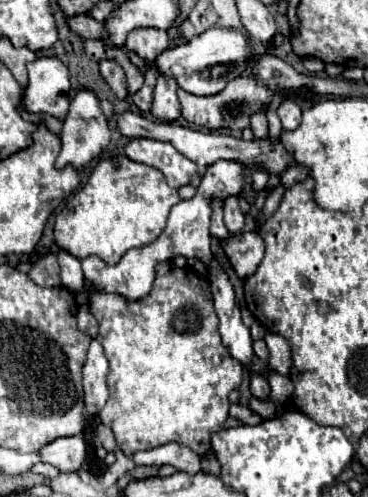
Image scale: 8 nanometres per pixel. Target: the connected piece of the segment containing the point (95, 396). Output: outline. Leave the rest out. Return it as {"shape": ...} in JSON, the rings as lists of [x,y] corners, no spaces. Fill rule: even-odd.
{"shape":[[[93,339],[83,367],[83,391],[85,391],[87,415],[97,415],[107,403],[107,397],[109,397],[107,383],[105,383],[107,371],[109,371],[109,363],[103,355],[103,347],[99,345],[99,341]]]}

